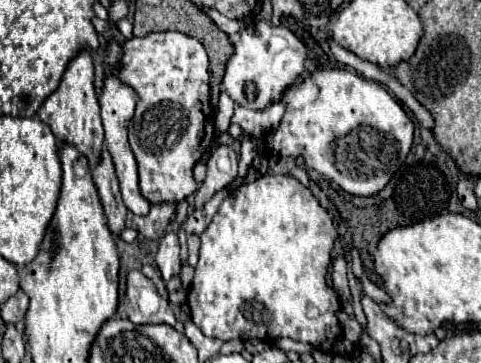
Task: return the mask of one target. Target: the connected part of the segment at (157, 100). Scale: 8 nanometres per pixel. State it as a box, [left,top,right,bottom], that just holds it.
[118,31,214,203]

